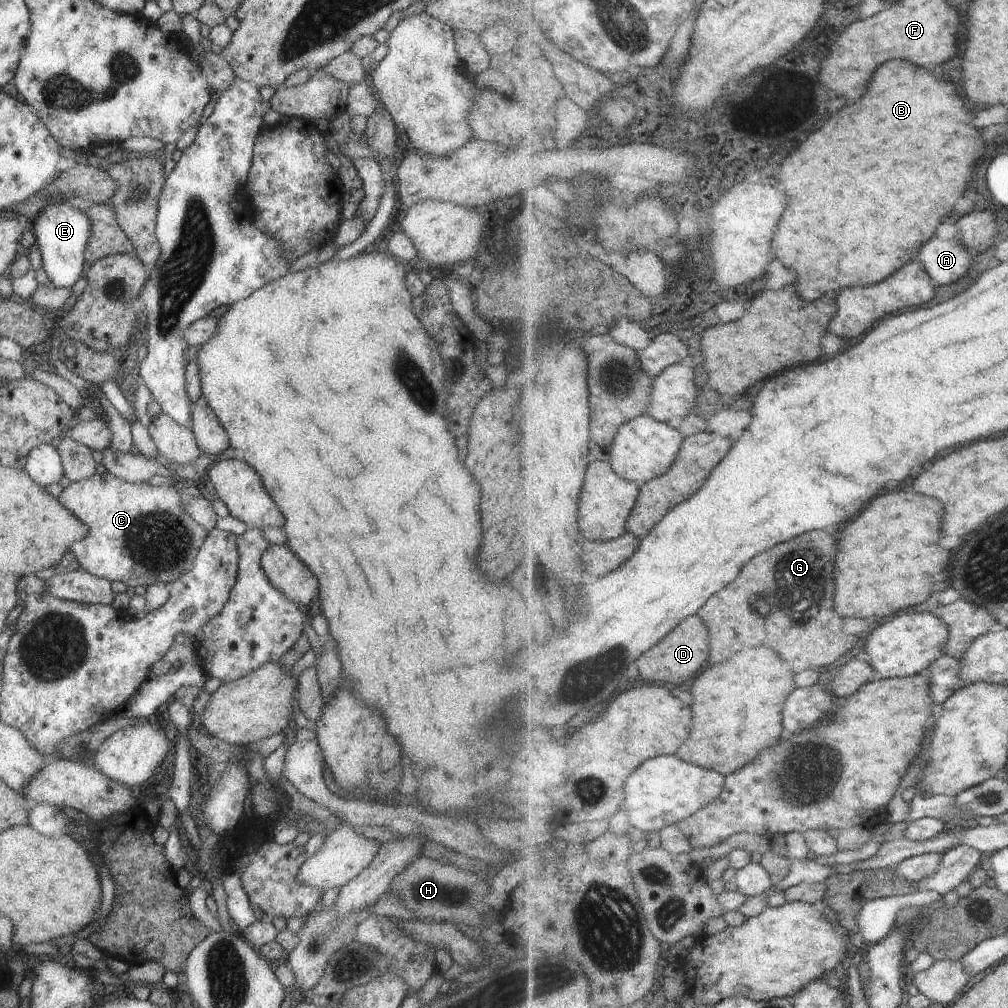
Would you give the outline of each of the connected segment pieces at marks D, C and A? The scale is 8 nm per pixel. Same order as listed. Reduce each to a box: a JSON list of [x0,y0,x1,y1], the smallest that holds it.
[[636,616,709,684],[57,474,206,586],[917,237,973,286]]

